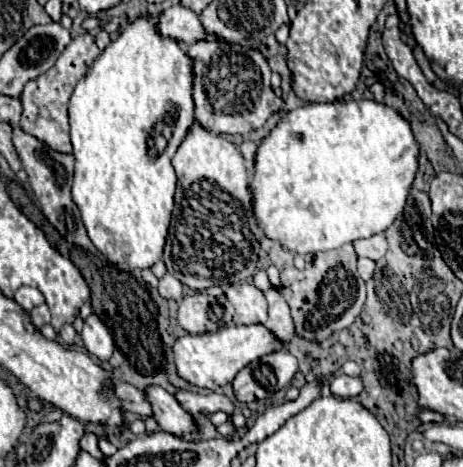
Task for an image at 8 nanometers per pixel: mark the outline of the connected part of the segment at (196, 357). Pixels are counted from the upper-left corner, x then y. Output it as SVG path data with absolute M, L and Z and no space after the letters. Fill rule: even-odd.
M247 325L247 327L221 327L215 333L179 337L173 345L173 355L177 375L181 379L203 389L213 389L215 385L231 383L237 371L243 369L247 363L263 355L269 355L277 349L283 349L283 343L279 343L271 335L271 331L267 331L265 325Z

